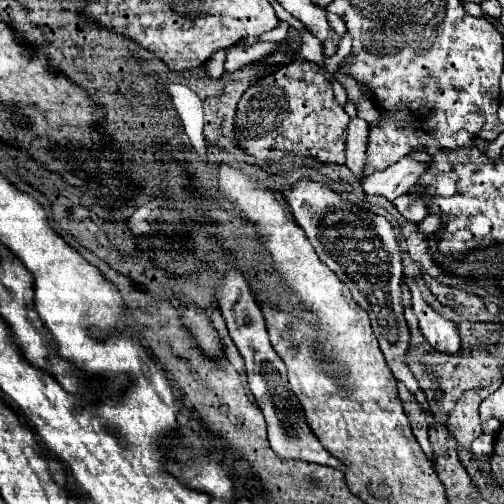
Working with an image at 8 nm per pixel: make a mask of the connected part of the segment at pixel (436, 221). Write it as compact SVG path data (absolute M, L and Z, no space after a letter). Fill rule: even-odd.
M432 215L432 217L426 217L420 225L418 225L418 231L424 233L426 237L432 237L432 233L436 233L440 229L440 217Z

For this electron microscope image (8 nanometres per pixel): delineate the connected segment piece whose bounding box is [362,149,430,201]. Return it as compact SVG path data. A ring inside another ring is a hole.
M424 149L410 153L408 157L390 165L386 171L376 171L370 177L362 179L362 189L366 195L382 195L388 201L394 201L418 183L418 177L426 171L428 161L430 155Z

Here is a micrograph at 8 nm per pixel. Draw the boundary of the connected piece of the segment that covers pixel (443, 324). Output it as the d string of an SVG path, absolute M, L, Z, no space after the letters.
M412 283L410 291L412 291L412 309L420 321L420 331L424 333L428 343L442 353L450 355L460 353L460 337L456 325L426 305L416 283Z

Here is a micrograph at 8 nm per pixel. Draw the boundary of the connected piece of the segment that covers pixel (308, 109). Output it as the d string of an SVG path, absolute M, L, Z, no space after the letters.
M294 59L288 65L282 65L278 69L272 69L268 77L260 77L256 85L250 85L242 99L238 101L236 109L236 145L242 147L246 153L250 153L256 159L262 161L280 161L284 153L296 153L302 157L314 157L320 163L344 163L344 149L346 149L346 127L348 127L350 117L346 111L336 103L332 85L324 77L324 71L308 63L304 59Z

